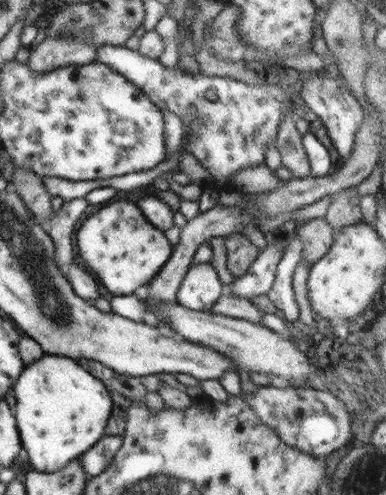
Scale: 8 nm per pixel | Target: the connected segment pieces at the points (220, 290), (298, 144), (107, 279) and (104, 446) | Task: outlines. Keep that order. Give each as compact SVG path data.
M192 265L176 293L176 301L196 312L206 312L225 293L225 288L215 268L208 265Z
M286 110L285 118L277 133L275 145L280 152L282 166L286 166L294 177L308 177L312 174L312 168L303 147L302 135L295 128L295 114L292 110Z
M126 200L112 202L92 214L76 236L82 260L114 296L134 294L137 288L149 284L163 270L174 249L164 232L154 228L140 208Z
M104 436L100 438L100 442L96 446L92 446L86 454L81 454L78 458L81 466L84 466L83 472L86 476L99 476L109 464L113 462L114 455L122 446L123 437L118 436Z

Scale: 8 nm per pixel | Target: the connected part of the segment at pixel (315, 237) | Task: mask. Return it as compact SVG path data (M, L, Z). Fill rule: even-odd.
M325 217L299 223L299 228L295 234L304 243L302 262L307 262L311 267L317 260L320 260L330 250L332 243L335 241L335 232Z

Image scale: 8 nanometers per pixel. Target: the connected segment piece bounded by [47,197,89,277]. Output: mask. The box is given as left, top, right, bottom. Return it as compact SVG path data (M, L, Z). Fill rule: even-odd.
M85 197L64 201L47 225L47 233L56 248L56 267L65 277L74 262L72 232L76 222L82 218L82 214L86 214L88 205L89 202L86 202Z

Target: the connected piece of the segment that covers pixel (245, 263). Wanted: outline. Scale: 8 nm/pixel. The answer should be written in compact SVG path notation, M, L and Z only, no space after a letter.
M242 232L223 236L227 248L228 270L234 277L244 275L255 262L259 248Z

